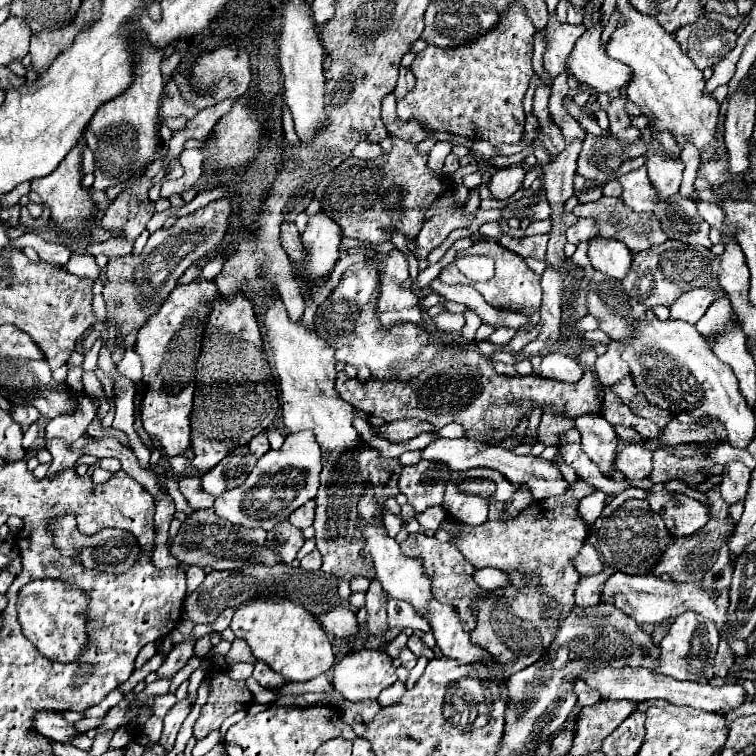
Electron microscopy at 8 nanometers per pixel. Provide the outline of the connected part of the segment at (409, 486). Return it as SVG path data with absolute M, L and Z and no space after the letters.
M421 460L415 466L405 466L399 476L399 490L407 496L407 504L413 506L413 510L419 514L431 506L439 506L443 502L445 482L431 482L427 476L437 474L437 470L449 470L447 466L441 466L439 462Z

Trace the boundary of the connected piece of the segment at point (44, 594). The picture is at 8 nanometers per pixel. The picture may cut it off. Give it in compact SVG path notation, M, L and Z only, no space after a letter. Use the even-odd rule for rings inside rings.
M35 580L21 590L17 610L23 634L39 648L39 652L51 660L73 662L81 656L83 644L87 642L85 634L85 608L89 598L85 592L71 588L61 580Z

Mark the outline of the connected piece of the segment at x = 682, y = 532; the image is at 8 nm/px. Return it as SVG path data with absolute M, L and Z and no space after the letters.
M667 490L649 494L651 508L663 516L665 528L675 538L689 536L703 528L709 520L707 508L693 498L687 498L685 494L671 494Z

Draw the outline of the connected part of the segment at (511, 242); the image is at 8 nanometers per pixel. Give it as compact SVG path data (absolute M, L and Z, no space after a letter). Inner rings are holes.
M535 234L535 236L525 236L521 240L511 238L511 236L503 236L499 240L499 244L503 244L505 248L513 250L515 254L527 258L527 256L535 256L537 260L545 260L545 250L547 250L547 234Z

